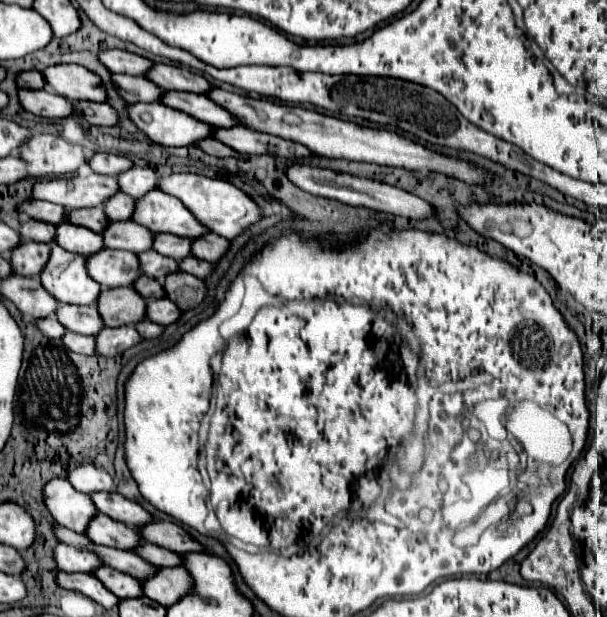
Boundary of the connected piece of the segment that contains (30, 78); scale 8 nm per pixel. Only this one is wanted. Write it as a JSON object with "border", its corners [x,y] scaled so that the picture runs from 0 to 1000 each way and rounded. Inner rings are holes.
{"border":[[[33,115],[26,122],[26,135],[36,144],[69,144],[72,141],[69,118],[63,118],[63,115]]]}

